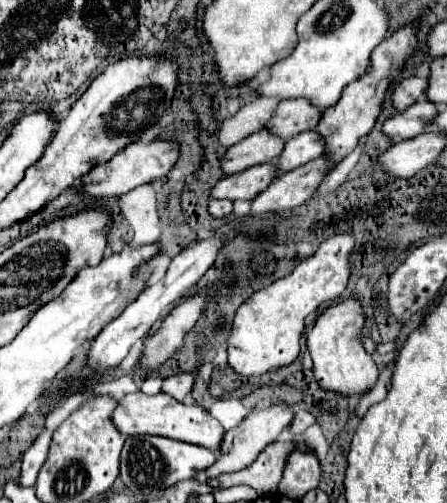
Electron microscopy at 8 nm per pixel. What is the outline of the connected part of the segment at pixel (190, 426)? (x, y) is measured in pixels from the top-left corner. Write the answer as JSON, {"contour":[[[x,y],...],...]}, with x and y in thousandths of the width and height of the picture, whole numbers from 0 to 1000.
{"contour":[[[311,777],[280,785],[275,793],[266,793],[253,833],[257,833],[257,845],[271,853],[271,861],[280,861],[280,865],[360,865],[360,869],[450,885],[481,901],[494,897],[494,881],[503,869],[503,853],[494,849],[494,841],[485,833],[477,833],[468,825],[468,817],[459,809],[400,801],[396,793],[387,793],[369,781],[342,785],[342,789],[311,781]]]}

